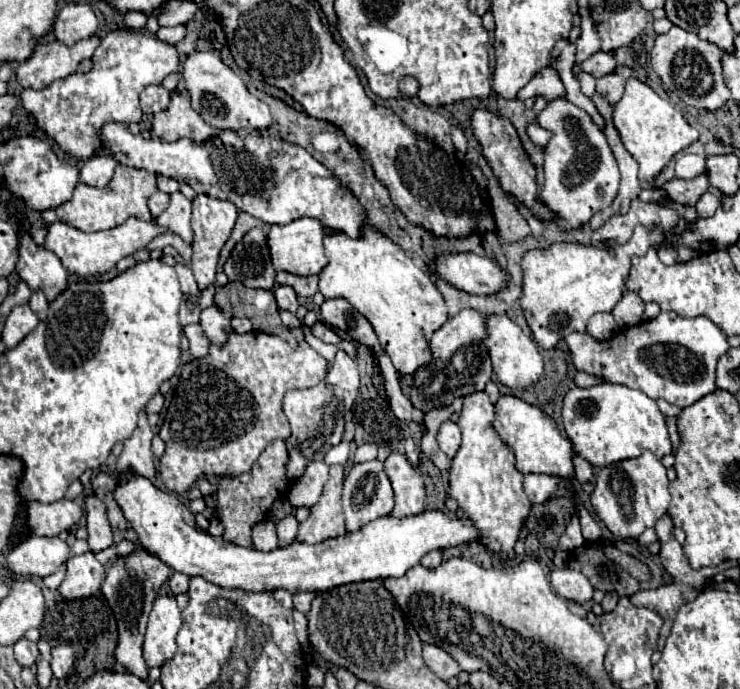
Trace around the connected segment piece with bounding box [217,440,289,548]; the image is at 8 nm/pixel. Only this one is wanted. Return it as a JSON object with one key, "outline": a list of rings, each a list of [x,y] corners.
{"outline":[[[271,440],[269,446],[261,452],[261,456],[255,460],[253,468],[241,476],[223,476],[217,490],[217,516],[221,524],[225,526],[223,538],[233,544],[241,544],[251,548],[251,528],[253,524],[267,520],[271,506],[275,500],[285,498],[289,492],[289,480],[285,476],[285,464],[287,464],[287,448],[283,440]]]}

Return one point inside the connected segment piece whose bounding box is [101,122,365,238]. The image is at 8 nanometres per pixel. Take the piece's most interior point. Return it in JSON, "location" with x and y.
{"location":[275,181]}

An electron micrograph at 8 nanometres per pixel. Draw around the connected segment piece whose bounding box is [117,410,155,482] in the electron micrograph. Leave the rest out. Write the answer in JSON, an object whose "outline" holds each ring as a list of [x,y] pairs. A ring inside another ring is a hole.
{"outline":[[[141,410],[137,428],[133,434],[123,442],[123,452],[117,458],[117,472],[125,472],[133,468],[137,474],[149,478],[155,482],[155,464],[153,464],[153,452],[151,452],[151,438],[153,430],[147,422],[147,412]]]}

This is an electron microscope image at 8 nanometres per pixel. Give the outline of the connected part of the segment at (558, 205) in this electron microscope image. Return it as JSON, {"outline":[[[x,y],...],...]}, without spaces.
{"outline":[[[557,98],[557,100],[547,102],[547,106],[537,114],[537,124],[541,128],[553,132],[549,138],[549,144],[545,146],[545,184],[543,184],[539,198],[557,214],[555,224],[559,228],[563,228],[563,230],[581,228],[583,224],[589,222],[589,218],[595,212],[607,208],[613,202],[613,198],[617,196],[617,188],[619,188],[617,160],[607,144],[603,130],[593,124],[591,116],[585,110],[577,108],[567,98]]]}

